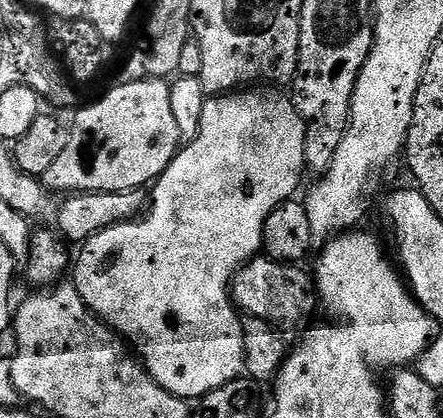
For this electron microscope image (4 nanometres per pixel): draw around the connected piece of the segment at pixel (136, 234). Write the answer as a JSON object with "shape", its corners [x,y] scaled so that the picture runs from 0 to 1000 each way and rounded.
{"shape":[[[535,215],[524,225],[501,225],[465,237],[458,254],[458,282],[449,282],[449,311],[402,361],[400,376],[381,390],[370,416],[354,423],[341,450],[341,486],[334,490],[332,505],[298,526],[280,526],[273,536],[251,541],[223,560],[214,560],[203,574],[194,574],[190,584],[181,586],[176,603],[183,605],[176,612],[172,605],[169,639],[160,651],[163,677],[172,679],[187,722],[203,746],[230,775],[246,778],[266,804],[289,816],[305,842],[305,830],[309,830],[312,844],[307,842],[307,849],[348,914],[368,933],[386,940],[388,947],[402,947],[404,955],[420,962],[451,959],[454,950],[512,923],[553,890],[549,766],[521,715],[526,653],[540,648],[546,632],[560,632],[573,612],[591,600],[598,581],[598,524],[628,493],[673,467],[668,459],[670,447],[679,440],[679,419],[691,419],[693,411],[688,400],[688,294],[666,263],[659,237],[643,232],[641,239],[634,230],[614,230],[607,220],[580,218],[589,215]]]}

